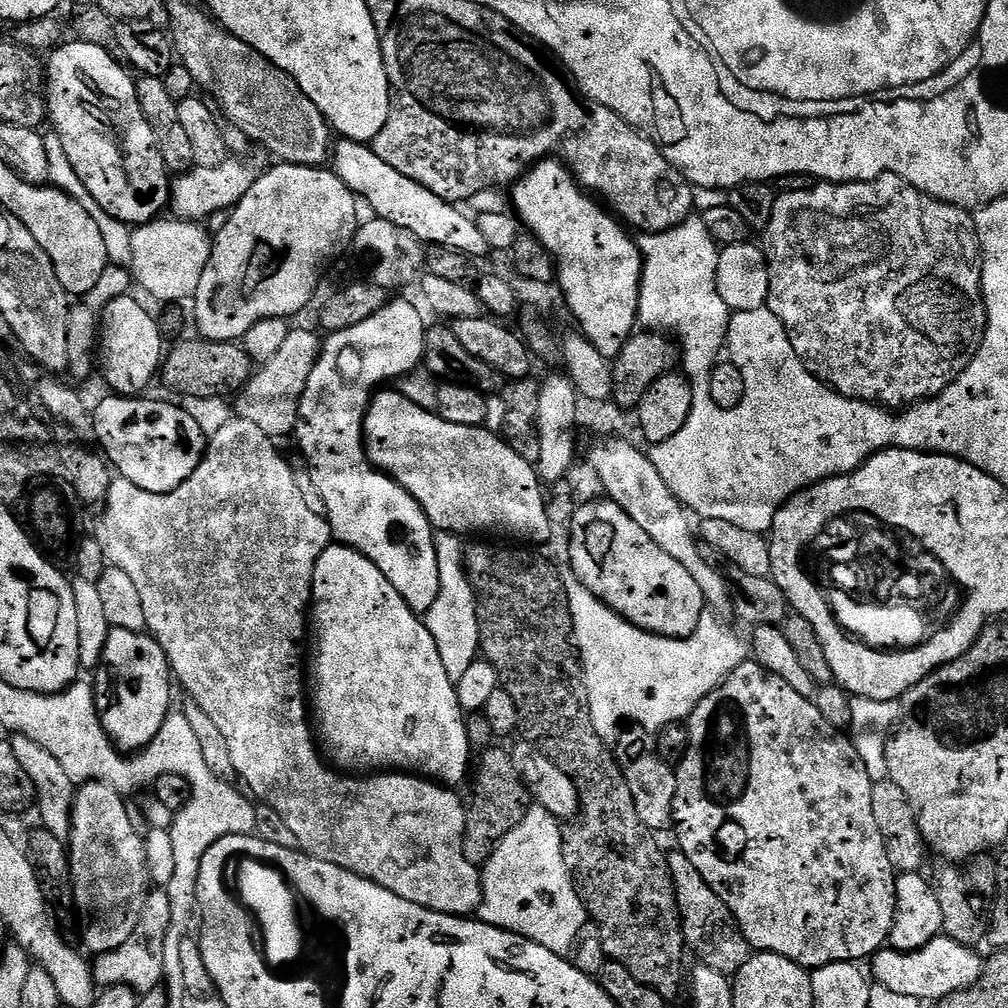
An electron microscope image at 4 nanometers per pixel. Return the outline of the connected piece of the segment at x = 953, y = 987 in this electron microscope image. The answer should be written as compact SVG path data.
M943 934L935 936L926 946L913 952L900 952L899 949L885 946L871 957L871 975L875 983L895 990L898 994L907 994L922 1002L935 1002L943 996L954 994L963 988L969 988L984 970L984 960L976 953L975 947L954 942Z

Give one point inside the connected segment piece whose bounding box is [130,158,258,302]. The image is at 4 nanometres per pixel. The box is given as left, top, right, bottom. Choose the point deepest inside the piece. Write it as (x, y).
(168, 256)

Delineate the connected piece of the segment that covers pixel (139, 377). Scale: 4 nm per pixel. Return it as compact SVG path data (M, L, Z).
M129 294L114 298L102 309L98 320L98 364L104 380L113 393L135 397L152 379L157 379L166 355L166 341L160 334L160 326L152 316Z

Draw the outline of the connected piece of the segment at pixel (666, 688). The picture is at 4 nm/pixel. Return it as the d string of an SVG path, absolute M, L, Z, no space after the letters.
M565 579L564 589L572 615L574 648L584 670L588 709L605 742L619 738L623 720L633 720L653 730L687 721L698 702L723 684L749 655L749 645L745 641L743 644L716 617L719 615L701 616L698 626L687 638L657 636L619 616L582 581Z

